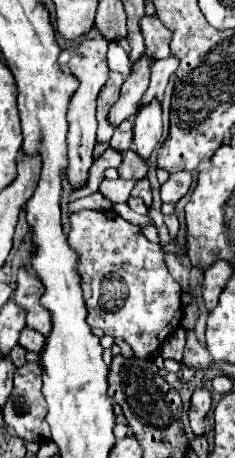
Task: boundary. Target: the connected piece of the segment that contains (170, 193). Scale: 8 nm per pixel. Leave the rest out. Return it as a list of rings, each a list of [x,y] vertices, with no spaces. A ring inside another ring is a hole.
[[[187,171],[173,173],[169,177],[169,181],[165,181],[161,185],[163,203],[179,203],[179,199],[189,191],[189,187],[191,187],[191,173],[187,173]]]

